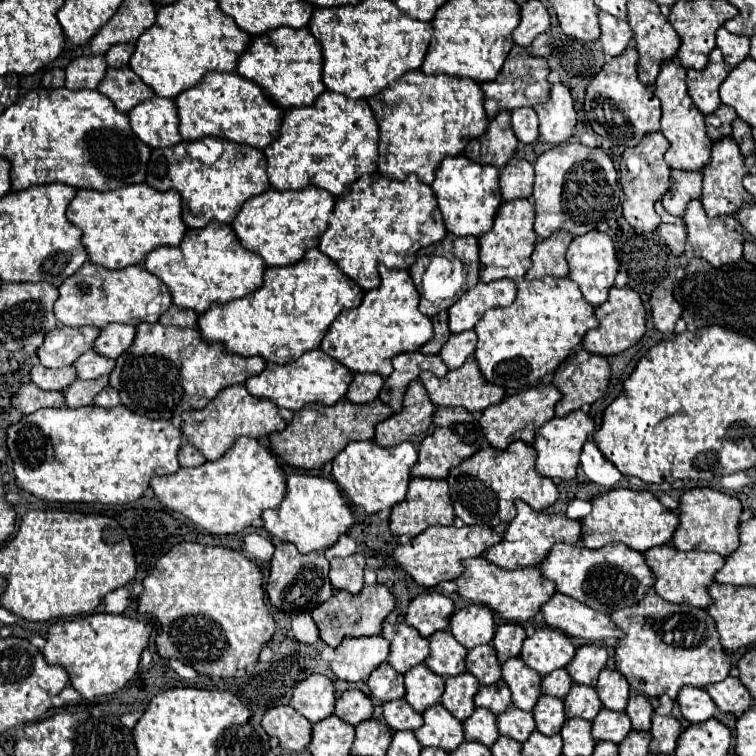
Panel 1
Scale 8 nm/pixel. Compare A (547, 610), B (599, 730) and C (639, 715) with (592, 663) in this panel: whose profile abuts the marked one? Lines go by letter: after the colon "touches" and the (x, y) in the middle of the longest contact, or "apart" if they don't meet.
A: touches (596, 642)
B: apart
C: apart

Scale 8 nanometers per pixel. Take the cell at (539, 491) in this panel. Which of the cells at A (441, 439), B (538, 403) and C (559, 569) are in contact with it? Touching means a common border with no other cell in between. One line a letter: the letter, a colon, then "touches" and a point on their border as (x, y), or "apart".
A: touches (461, 461)
B: touches (511, 443)
C: apart

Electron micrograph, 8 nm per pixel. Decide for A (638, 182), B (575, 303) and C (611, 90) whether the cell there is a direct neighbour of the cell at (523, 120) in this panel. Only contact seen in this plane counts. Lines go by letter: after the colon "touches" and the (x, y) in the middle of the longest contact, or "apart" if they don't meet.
A: apart
B: apart
C: apart

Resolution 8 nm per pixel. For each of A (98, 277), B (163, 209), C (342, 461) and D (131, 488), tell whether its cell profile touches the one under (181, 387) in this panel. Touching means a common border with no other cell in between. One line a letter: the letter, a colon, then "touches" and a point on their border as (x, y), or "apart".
A: touches (146, 322)
B: apart
C: apart
D: touches (144, 414)

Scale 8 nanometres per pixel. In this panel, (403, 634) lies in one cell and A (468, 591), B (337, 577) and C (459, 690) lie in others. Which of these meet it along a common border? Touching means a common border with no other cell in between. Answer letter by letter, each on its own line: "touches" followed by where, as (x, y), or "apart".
A: apart
B: apart
C: apart

